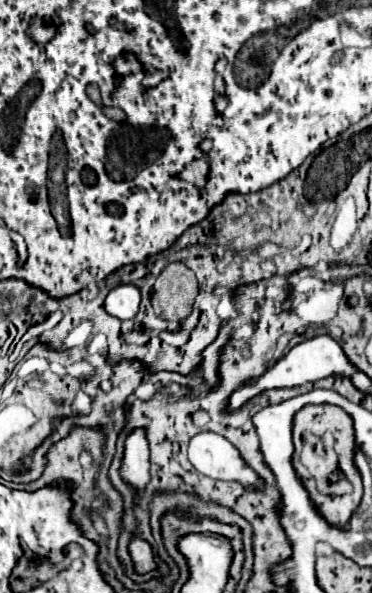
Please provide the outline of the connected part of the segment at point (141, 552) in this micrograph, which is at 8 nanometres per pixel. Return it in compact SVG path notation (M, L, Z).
M134 534L132 542L128 544L128 552L132 556L136 574L148 574L148 572L154 572L158 568L150 542L140 538L140 534Z

